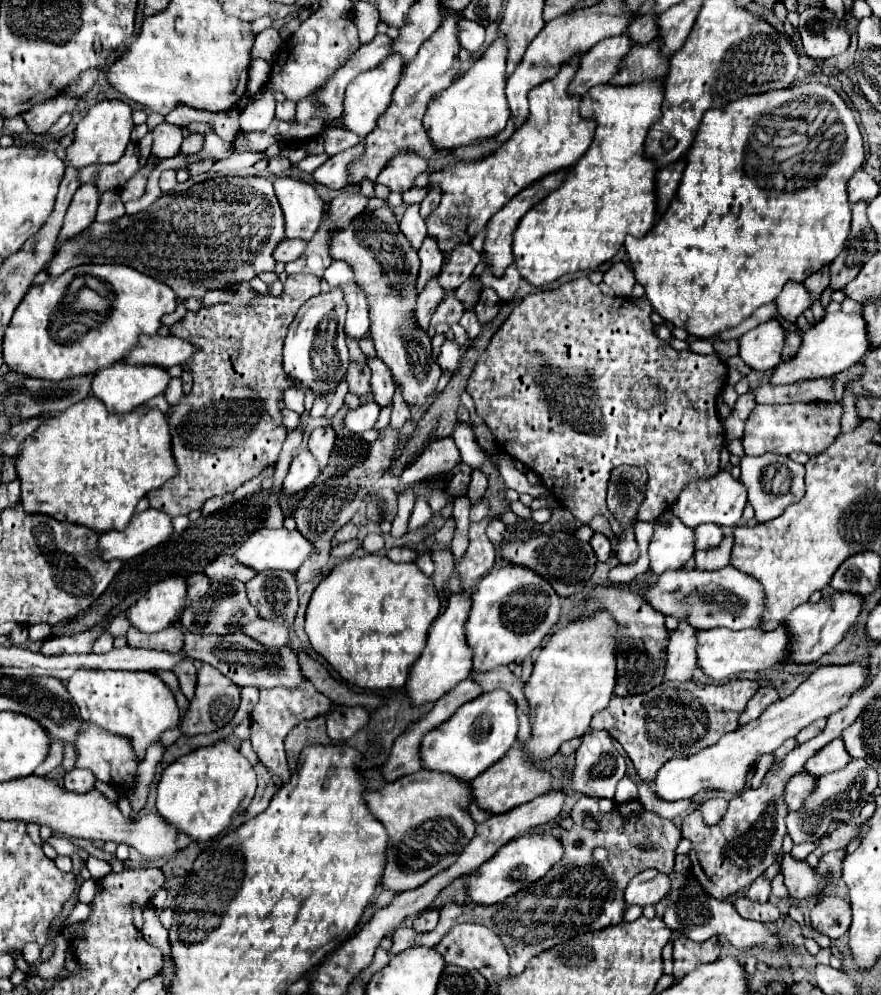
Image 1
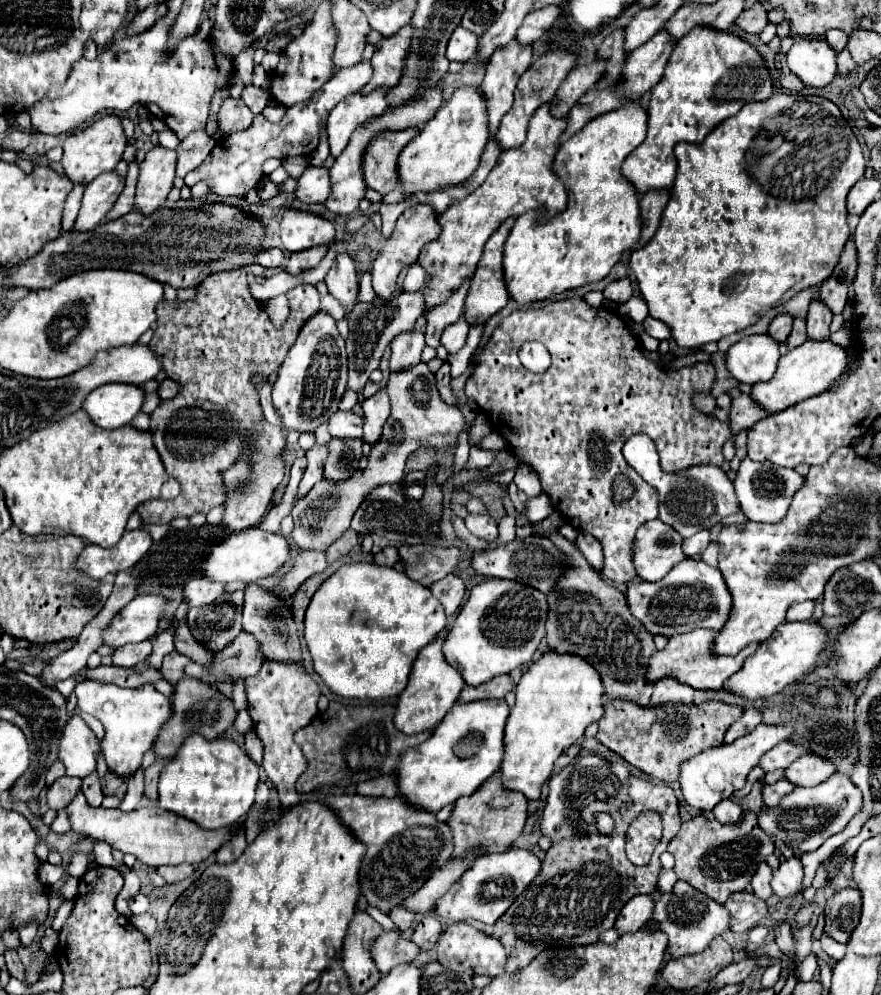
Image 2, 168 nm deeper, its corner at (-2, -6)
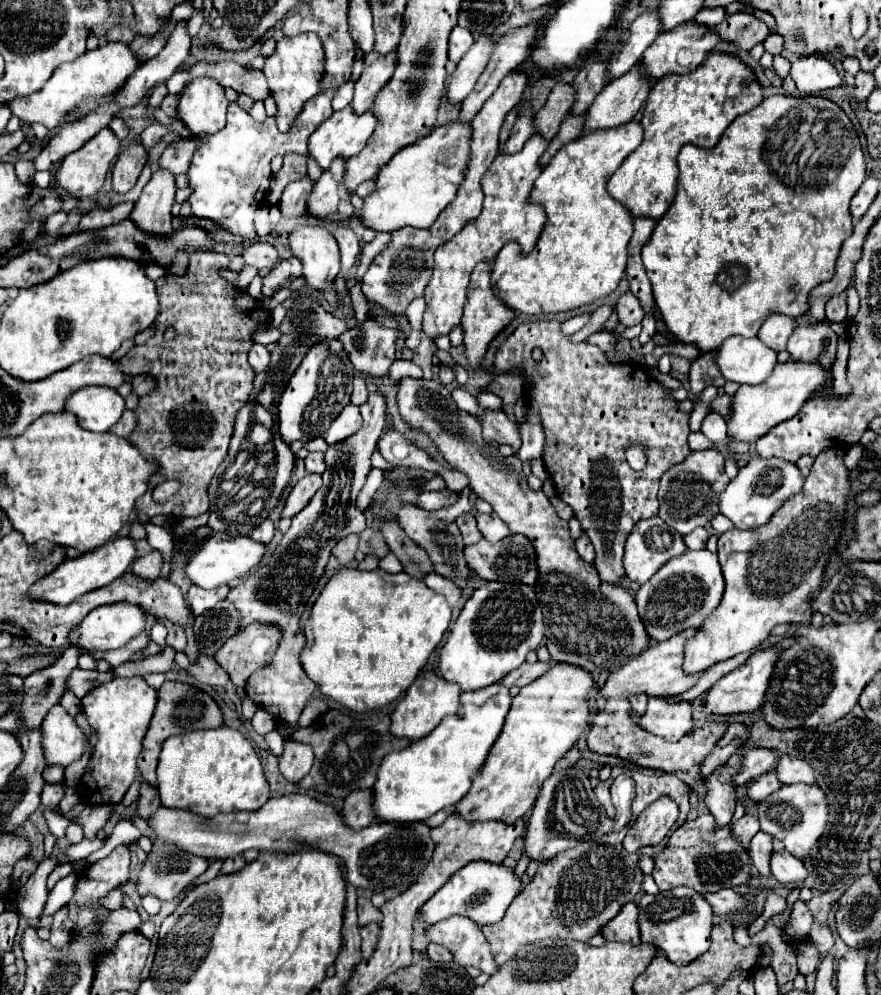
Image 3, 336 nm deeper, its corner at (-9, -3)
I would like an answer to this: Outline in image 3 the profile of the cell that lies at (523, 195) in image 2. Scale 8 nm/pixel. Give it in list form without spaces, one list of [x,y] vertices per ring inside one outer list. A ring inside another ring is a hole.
[[[533,135],[519,153],[497,155],[481,179],[481,187],[485,195],[481,215],[475,219],[475,223],[469,223],[453,239],[437,247],[435,269],[425,289],[427,309],[423,315],[423,333],[429,339],[435,339],[439,335],[449,335],[449,331],[459,325],[463,315],[463,305],[467,299],[469,275],[479,261],[493,263],[499,249],[509,241],[515,241],[521,247],[523,255],[531,253],[531,249],[535,247],[539,239],[539,231],[545,225],[545,213],[541,205],[529,203],[527,197],[533,189],[535,179],[541,173],[541,167],[537,165],[537,161],[547,149],[547,145],[549,143],[545,139],[539,139],[539,135]]]

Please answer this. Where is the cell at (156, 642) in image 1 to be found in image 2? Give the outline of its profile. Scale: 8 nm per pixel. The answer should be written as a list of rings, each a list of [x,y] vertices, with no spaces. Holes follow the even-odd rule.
[[[138,642],[138,644],[128,644],[128,646],[120,646],[114,652],[114,666],[124,666],[124,668],[132,668],[140,662],[144,662],[148,656],[152,654],[152,642]]]

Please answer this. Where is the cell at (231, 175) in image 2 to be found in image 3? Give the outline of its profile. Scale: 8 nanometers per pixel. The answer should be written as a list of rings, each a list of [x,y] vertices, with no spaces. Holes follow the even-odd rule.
[[[333,89],[321,91],[313,99],[309,99],[289,133],[281,133],[273,117],[267,117],[265,121],[255,121],[237,103],[231,103],[227,111],[225,129],[213,135],[203,135],[199,139],[197,151],[191,157],[191,165],[187,171],[187,181],[191,187],[187,203],[191,205],[191,215],[197,219],[209,219],[229,233],[255,239],[257,233],[253,225],[253,215],[255,209],[263,205],[265,195],[269,191],[271,159],[293,151],[307,155],[309,135],[319,127],[319,123],[323,123],[323,119],[329,119],[331,97]],[[229,205],[235,207],[233,213],[225,211],[225,207]]]

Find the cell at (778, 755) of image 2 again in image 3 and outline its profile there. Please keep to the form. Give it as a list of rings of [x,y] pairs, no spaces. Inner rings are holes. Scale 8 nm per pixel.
[[[751,749],[745,755],[743,767],[739,771],[739,775],[735,775],[735,785],[737,787],[745,787],[751,779],[757,779],[759,775],[767,773],[773,769],[773,763],[781,757],[781,753],[777,751],[765,751],[765,749]]]

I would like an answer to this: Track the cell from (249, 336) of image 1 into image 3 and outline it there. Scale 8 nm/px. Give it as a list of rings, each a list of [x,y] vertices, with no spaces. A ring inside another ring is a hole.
[[[211,249],[193,251],[183,277],[169,273],[157,279],[155,287],[161,307],[153,325],[155,333],[143,345],[133,345],[123,357],[119,357],[119,363],[123,363],[123,371],[127,371],[127,375],[151,375],[157,381],[157,389],[149,395],[143,395],[137,403],[135,409],[137,427],[129,437],[129,443],[133,443],[147,461],[155,459],[159,463],[155,477],[151,475],[149,479],[147,493],[141,495],[135,505],[139,513],[145,513],[149,517],[153,515],[197,517],[209,509],[207,487],[213,479],[213,473],[227,455],[229,439],[233,435],[235,415],[245,405],[253,389],[255,371],[251,371],[251,365],[247,363],[247,351],[253,345],[251,339],[253,333],[267,327],[269,317],[257,299],[253,299],[249,293],[233,287],[223,277],[219,277],[217,269],[227,267],[227,263],[229,257],[223,253]],[[169,327],[175,331],[175,337],[171,341],[165,341],[163,335]],[[167,479],[177,479],[181,487],[165,503],[155,503],[153,489]]]

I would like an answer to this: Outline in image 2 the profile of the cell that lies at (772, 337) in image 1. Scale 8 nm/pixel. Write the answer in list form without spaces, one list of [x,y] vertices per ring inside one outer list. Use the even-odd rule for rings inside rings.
[[[750,334],[728,350],[726,366],[736,380],[756,384],[774,376],[778,358],[778,342],[770,334]]]

